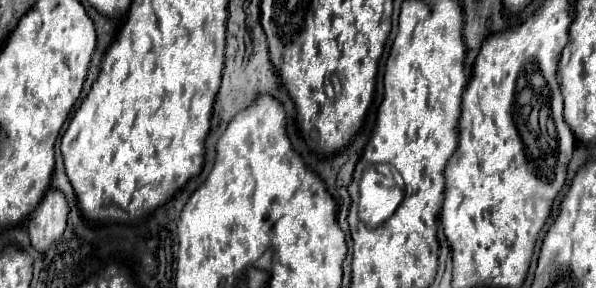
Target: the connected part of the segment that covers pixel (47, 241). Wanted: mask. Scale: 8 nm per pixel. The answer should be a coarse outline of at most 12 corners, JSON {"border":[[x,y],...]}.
{"border":[[50,188],[28,222],[30,242],[46,252],[64,234],[68,206]]}

